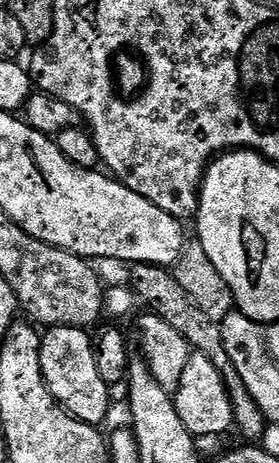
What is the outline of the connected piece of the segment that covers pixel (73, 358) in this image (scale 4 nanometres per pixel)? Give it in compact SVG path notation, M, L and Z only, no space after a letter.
M51 326L41 336L40 358L44 381L52 397L79 421L101 426L110 409L110 387L98 372L93 338L85 329Z

